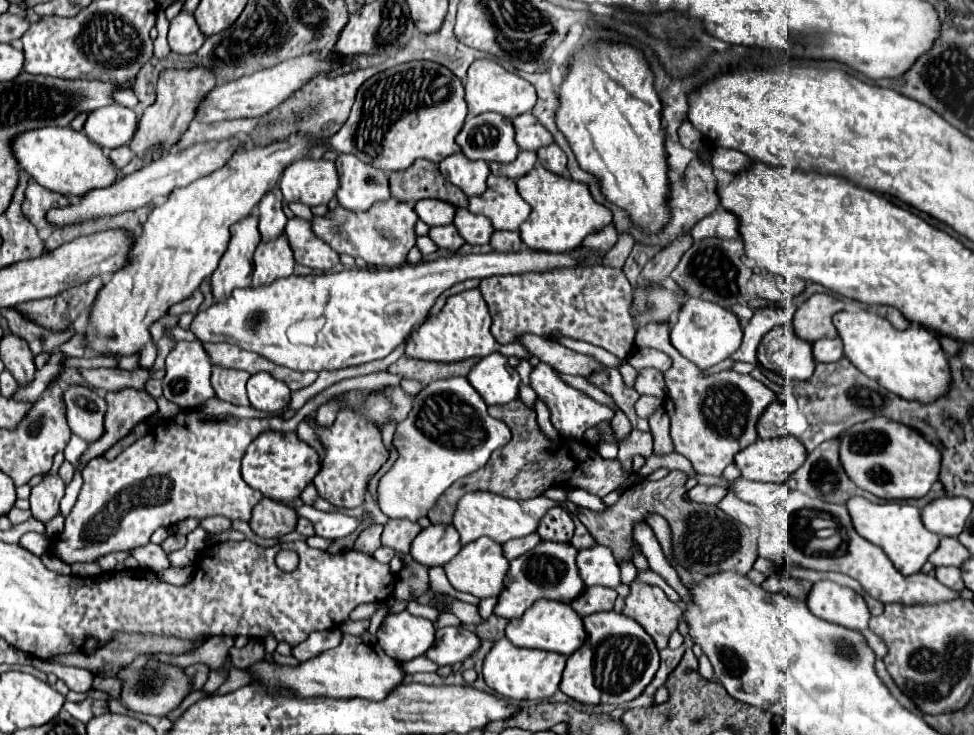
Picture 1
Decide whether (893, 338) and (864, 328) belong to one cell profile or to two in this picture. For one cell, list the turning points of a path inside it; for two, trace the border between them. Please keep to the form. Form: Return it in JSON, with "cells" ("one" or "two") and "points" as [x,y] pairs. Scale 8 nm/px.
{"cells":"one","points":[[890,340]]}

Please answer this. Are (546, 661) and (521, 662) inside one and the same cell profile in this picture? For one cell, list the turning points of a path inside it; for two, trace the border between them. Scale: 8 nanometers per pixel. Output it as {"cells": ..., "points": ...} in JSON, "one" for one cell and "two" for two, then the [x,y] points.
{"cells":"one","points":[[538,675]]}

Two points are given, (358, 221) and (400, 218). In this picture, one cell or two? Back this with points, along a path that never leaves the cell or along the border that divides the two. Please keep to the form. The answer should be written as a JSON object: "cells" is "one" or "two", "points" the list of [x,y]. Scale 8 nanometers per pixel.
{"cells":"one","points":[[376,211]]}

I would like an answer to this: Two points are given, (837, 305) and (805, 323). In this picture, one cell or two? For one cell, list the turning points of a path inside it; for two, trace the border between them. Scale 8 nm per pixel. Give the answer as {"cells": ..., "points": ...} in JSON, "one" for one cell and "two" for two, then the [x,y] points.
{"cells":"one","points":[[821,315]]}

